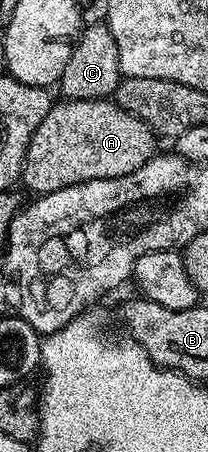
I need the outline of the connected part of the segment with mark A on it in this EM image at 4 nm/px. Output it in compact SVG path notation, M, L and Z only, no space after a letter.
M69 99L56 102L45 113L45 121L37 125L37 133L29 141L27 159L23 162L22 186L35 191L36 196L48 195L69 185L88 183L98 179L112 179L141 169L156 154L157 136L145 121L133 113L121 109L111 99Z

